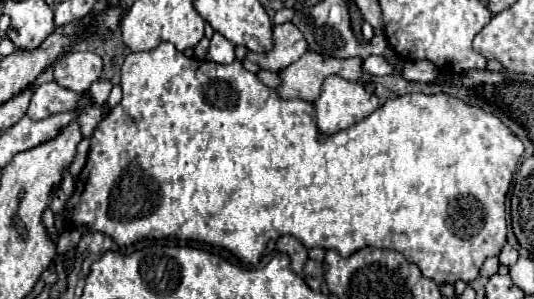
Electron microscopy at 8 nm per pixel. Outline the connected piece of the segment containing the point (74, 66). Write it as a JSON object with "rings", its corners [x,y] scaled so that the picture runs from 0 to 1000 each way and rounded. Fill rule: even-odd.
{"rings":[[[129,174],[103,214],[103,274],[137,308],[163,308],[189,254],[193,207],[174,174]]]}

